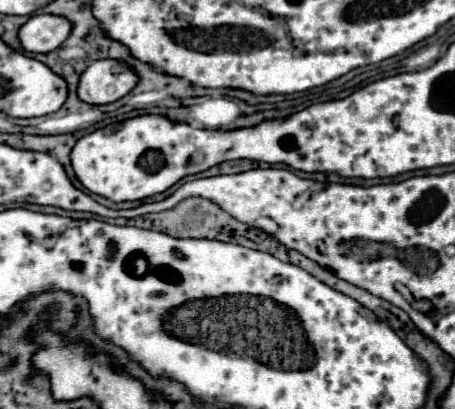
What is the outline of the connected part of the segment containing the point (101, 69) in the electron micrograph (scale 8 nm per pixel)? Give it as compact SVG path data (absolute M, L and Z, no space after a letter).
M95 60L87 66L79 80L79 98L101 106L129 94L139 82L139 76L127 62Z

